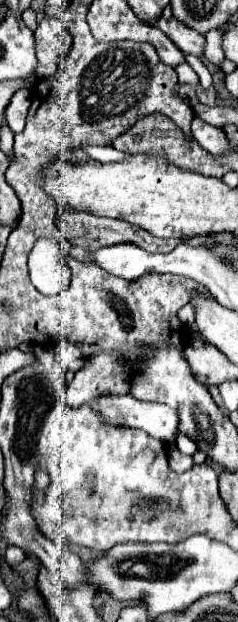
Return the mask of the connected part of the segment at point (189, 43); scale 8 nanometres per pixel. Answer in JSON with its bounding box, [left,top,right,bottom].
[149,16,205,56]

